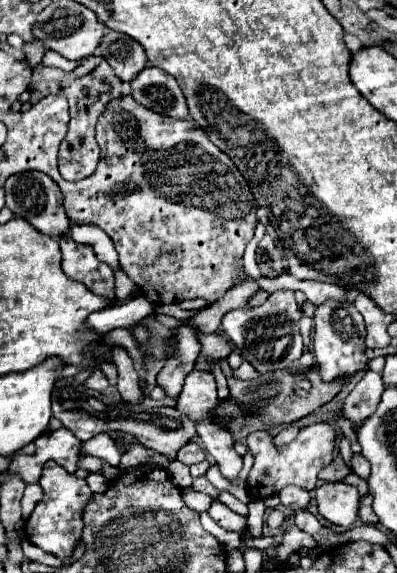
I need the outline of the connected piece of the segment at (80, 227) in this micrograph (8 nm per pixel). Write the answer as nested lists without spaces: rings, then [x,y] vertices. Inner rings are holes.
[[[70,220],[70,236],[78,244],[90,244],[100,262],[106,262],[112,268],[118,268],[118,254],[114,250],[112,240],[104,230],[92,224],[78,224]]]

